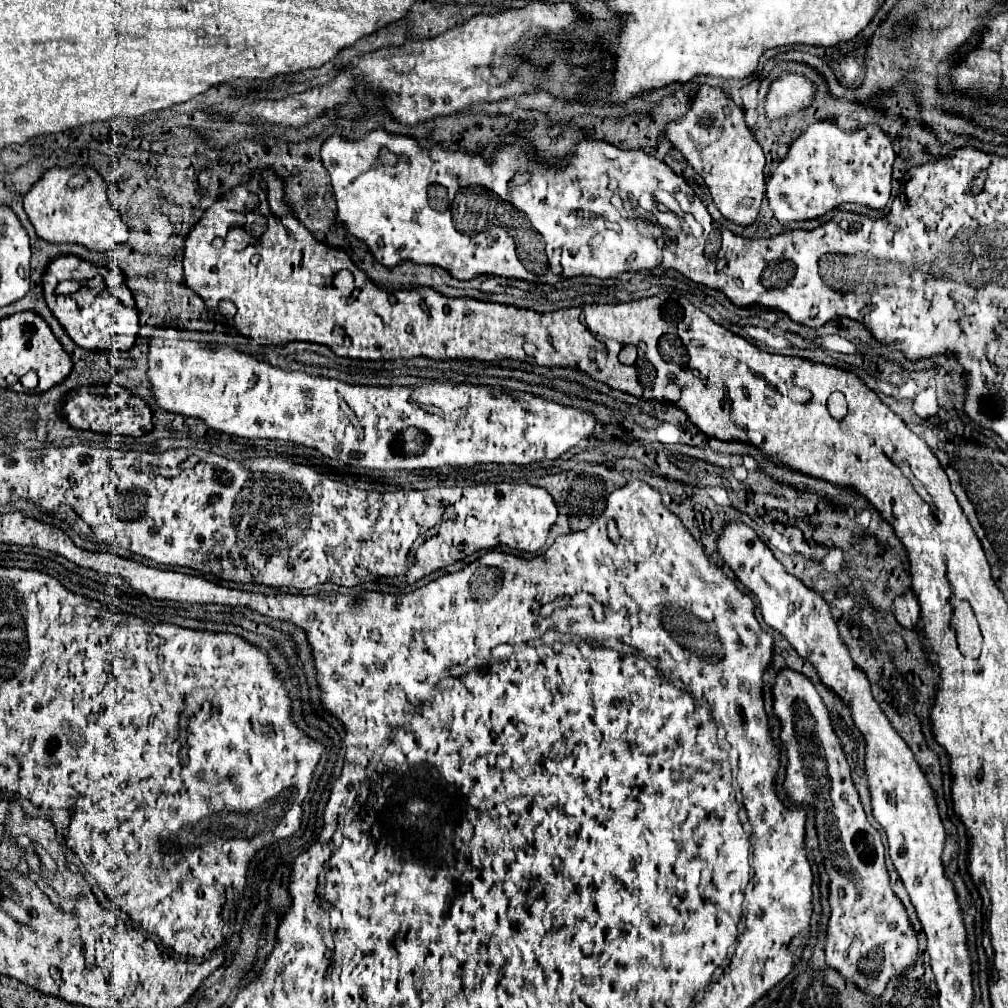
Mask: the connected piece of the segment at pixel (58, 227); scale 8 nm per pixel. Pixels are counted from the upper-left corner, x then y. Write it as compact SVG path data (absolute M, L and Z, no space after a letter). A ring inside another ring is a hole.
M92 168L48 170L24 196L24 212L32 220L36 234L50 244L82 244L94 252L108 252L130 240L128 226L108 202L104 178ZM72 178L80 178L80 186L70 186Z

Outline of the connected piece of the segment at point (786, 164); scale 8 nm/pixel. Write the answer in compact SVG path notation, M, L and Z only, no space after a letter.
M828 120L814 122L792 142L766 182L766 196L774 218L782 224L814 220L842 204L862 204L882 210L890 200L892 162L892 142L880 126L870 124L864 130L844 132Z

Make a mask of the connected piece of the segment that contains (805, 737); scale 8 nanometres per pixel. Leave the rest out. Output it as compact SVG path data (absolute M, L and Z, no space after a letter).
M786 668L776 676L774 682L774 712L782 722L780 740L788 754L786 782L784 788L790 794L790 800L798 806L812 808L816 812L818 840L820 850L826 860L826 872L830 874L830 906L832 916L826 932L826 962L836 968L846 980L858 984L862 990L870 990L874 994L882 994L888 980L896 974L900 976L916 962L916 936L908 922L906 910L902 902L890 890L886 866L884 866L884 846L878 830L868 822L858 790L854 788L848 756L842 748L838 734L832 728L830 712L824 706L820 694L812 686L812 682Z

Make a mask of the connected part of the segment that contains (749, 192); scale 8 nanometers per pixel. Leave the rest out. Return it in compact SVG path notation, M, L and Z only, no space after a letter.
M702 86L696 94L690 96L688 112L682 120L676 120L668 126L666 138L684 154L688 164L704 178L716 208L722 212L724 218L728 218L734 224L750 226L756 222L756 216L760 212L760 202L764 198L764 152L754 140L752 130L744 122L744 112L734 104L734 100L722 92L718 86Z

